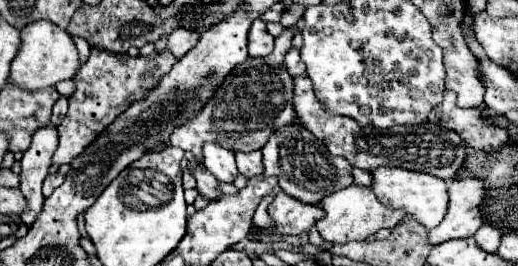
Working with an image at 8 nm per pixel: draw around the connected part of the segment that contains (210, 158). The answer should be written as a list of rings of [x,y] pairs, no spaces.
[[[204,142],[202,146],[202,164],[222,182],[232,182],[238,174],[236,162],[234,162],[234,152],[224,150],[216,142]]]

